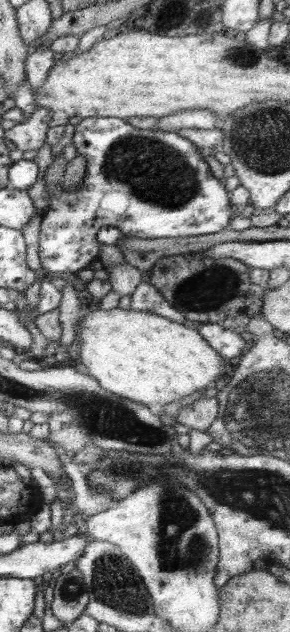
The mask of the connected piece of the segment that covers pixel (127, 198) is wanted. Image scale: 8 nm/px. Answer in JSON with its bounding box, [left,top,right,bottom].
[39,117,231,274]

